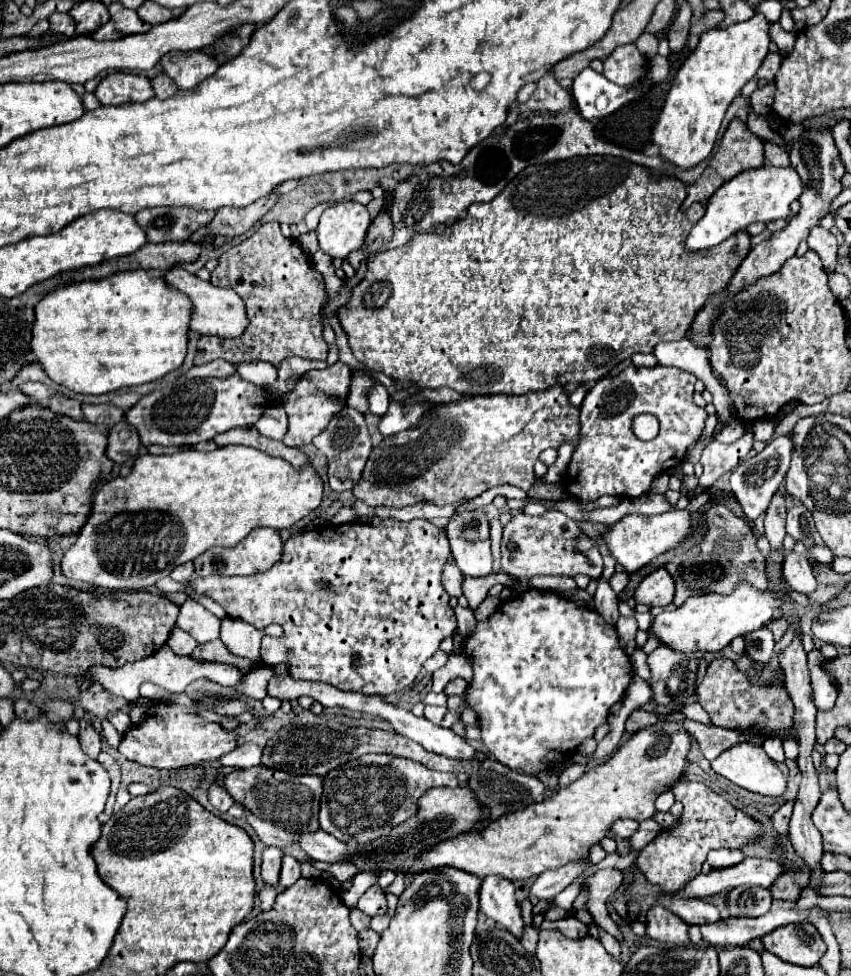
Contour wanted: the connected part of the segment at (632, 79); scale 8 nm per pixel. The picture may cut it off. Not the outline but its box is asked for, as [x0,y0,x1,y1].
[603,44,647,86]

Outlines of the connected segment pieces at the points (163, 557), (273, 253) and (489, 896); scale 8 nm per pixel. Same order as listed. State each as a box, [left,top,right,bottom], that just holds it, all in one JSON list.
[[61,446,323,590],[195,222,327,368],[479,876,525,938]]

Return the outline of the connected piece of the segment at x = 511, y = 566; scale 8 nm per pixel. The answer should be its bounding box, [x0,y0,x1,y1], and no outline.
[501,510,603,582]

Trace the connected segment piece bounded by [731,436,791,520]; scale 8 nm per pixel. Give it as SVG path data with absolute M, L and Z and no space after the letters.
M779 436L773 438L765 450L761 450L757 456L743 460L733 472L731 472L731 488L735 498L739 500L745 518L749 520L757 520L769 506L771 496L779 490L787 468L789 468L789 458L791 458L791 442L787 436Z

